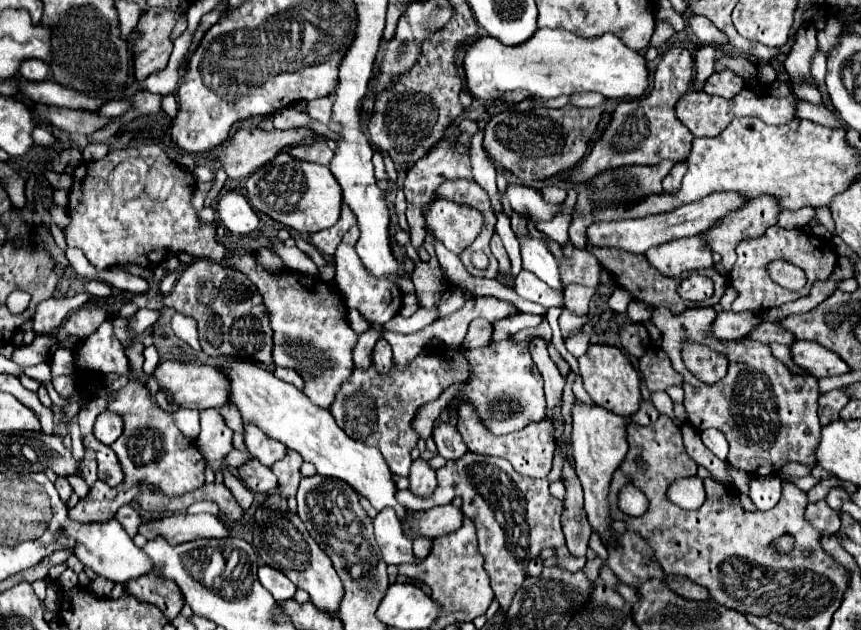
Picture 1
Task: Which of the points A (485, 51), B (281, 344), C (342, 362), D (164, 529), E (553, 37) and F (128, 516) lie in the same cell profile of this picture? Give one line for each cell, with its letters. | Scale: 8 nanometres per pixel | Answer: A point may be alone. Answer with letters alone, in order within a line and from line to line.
A E
B C
D
F

